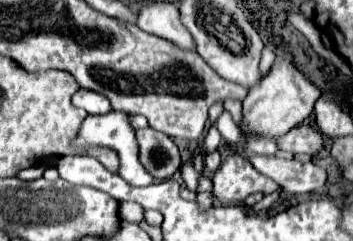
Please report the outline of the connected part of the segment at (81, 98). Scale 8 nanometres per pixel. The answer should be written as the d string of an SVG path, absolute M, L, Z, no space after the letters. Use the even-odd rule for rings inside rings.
M80 88L72 96L72 104L84 108L88 114L106 114L106 112L112 110L110 102L108 102L108 98L104 94L94 92L94 90L86 90L86 88Z

